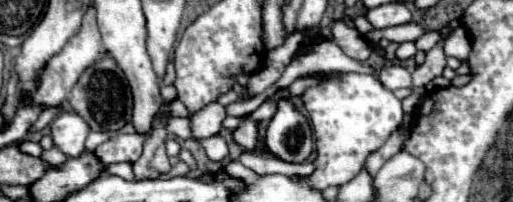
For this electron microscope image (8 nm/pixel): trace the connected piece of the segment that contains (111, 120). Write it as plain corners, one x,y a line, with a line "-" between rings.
103,57
101,61
85,69
85,73
81,75
81,79
77,81
77,85
69,95
69,105
79,117
85,119
91,131
119,131
131,121
133,111
131,89
113,57

